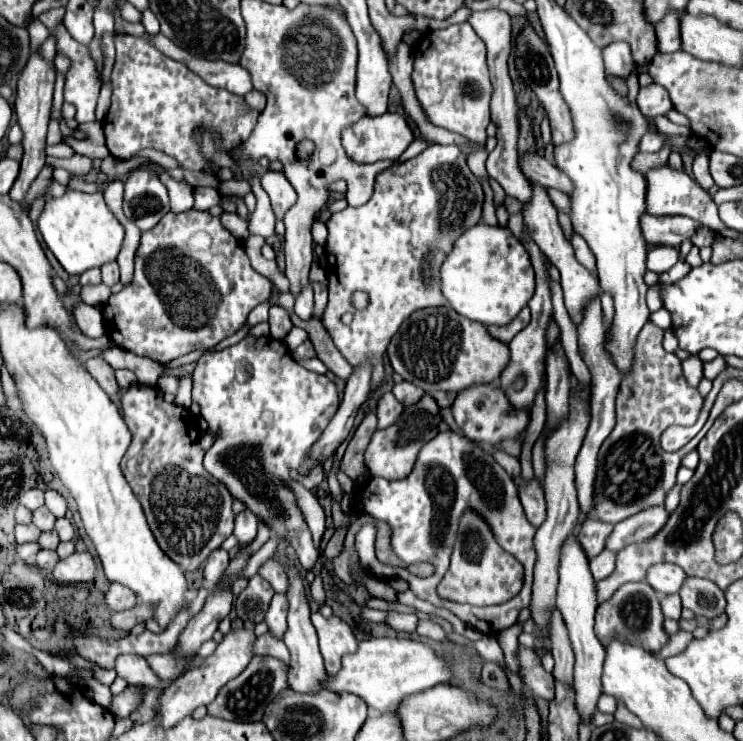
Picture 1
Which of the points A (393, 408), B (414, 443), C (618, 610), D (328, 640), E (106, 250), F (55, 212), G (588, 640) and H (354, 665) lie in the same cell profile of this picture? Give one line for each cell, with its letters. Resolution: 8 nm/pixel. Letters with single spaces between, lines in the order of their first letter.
A
B
C
D
E F
G
H

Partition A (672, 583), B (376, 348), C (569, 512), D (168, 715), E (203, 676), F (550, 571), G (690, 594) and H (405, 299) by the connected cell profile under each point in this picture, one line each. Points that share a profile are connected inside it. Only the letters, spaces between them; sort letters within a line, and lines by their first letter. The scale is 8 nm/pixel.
A
B H
C F
D E
G

